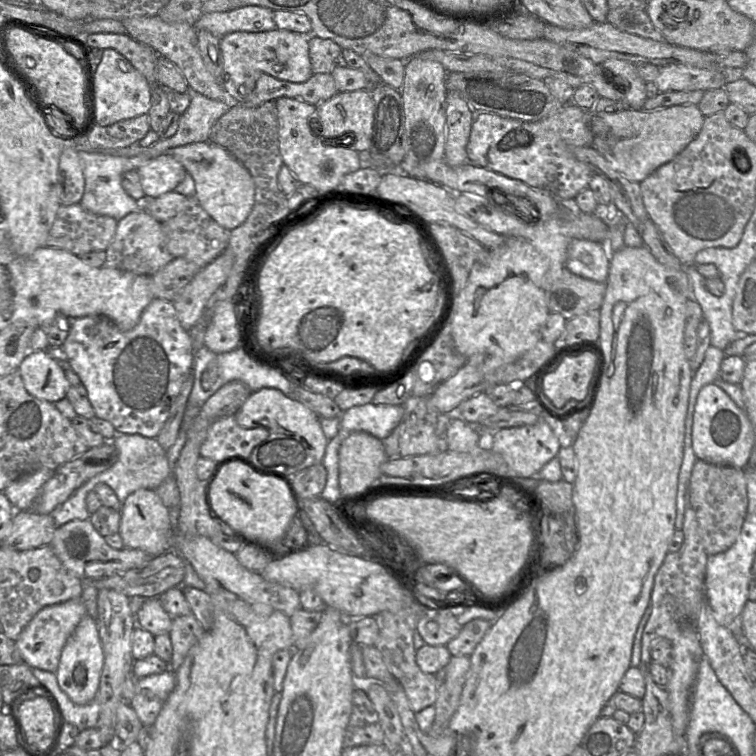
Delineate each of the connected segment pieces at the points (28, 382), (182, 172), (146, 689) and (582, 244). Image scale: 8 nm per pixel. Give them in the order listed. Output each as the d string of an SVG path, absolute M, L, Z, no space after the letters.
M46 350L30 351L18 370L30 395L50 403L66 397L69 383L64 370Z
M167 154L150 159L137 172L147 198L174 191L187 174L184 166Z
M173 670L138 679L130 706L143 725L153 725L164 703L176 685Z
M572 239L565 267L575 275L596 282L606 282L609 259L604 244L589 240Z

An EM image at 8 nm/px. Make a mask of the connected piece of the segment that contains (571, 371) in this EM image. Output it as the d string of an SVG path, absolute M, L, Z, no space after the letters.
M585 352L579 356L566 357L556 370L547 374L543 380L543 393L548 401L557 409L569 402L579 402L587 394L591 376L595 366L595 356Z

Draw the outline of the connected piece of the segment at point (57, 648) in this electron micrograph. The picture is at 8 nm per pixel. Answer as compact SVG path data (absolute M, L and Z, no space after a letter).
M82 598L45 606L25 626L16 640L23 663L31 668L56 673L63 647L81 619L87 614Z

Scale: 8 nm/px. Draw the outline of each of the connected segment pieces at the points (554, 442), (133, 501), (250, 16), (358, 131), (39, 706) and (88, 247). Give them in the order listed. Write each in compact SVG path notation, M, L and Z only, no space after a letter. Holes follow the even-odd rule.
M544 418L534 425L519 426L498 431L491 438L491 450L501 455L513 471L513 477L531 477L537 474L561 449L558 437Z
M138 489L132 492L121 505L119 533L124 548L139 549L151 557L160 556L172 549L174 513L161 501L155 490Z
M246 5L226 12L202 13L194 24L196 30L207 30L218 38L232 32L265 32L277 29L271 9Z
M369 90L338 92L316 106L316 114L321 124L320 137L327 138L323 139L323 144L332 147L347 147L356 152L369 152L374 121L374 103ZM349 137L352 137L351 143L348 143ZM341 139L346 139L347 144L344 144Z
M23 694L18 700L18 716L29 747L33 750L46 749L54 731L51 702L37 694L27 697Z
M80 203L61 205L49 232L46 246L76 256L93 251L105 251L115 236L117 224L118 221L110 216L86 211Z

